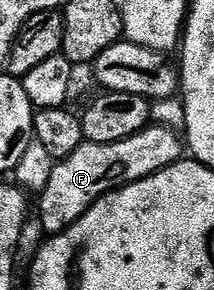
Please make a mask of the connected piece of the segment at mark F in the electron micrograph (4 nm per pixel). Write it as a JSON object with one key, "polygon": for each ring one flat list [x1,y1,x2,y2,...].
{"polygon":[[150,124,140,134,115,144,84,141,79,148,75,148,75,152,71,152,71,156,60,159,54,165,50,178,40,187,41,203,37,206,37,214,41,217,41,226,46,235,62,234,75,225,104,194,157,174,163,168,182,161,182,158,182,135,156,124]]}

